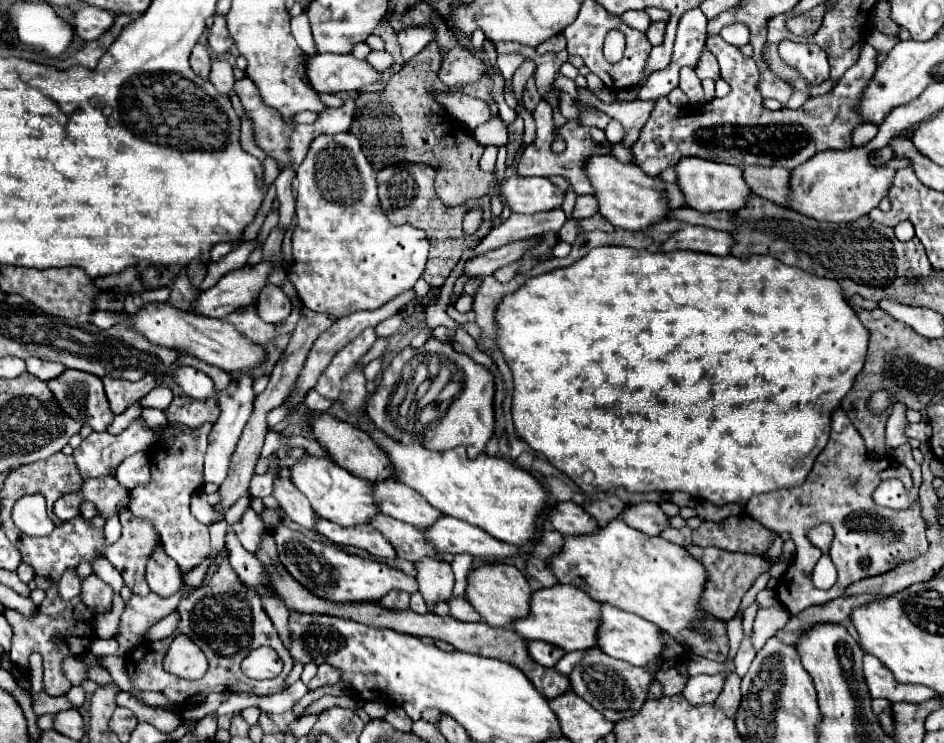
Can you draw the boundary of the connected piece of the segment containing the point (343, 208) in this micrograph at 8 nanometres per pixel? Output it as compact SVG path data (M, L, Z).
M339 132L335 136L321 134L315 138L297 170L297 180L299 222L293 232L293 266L289 276L303 306L315 312L331 312L335 318L341 318L357 310L379 308L399 292L415 286L427 262L427 236L413 226L391 226L387 216L383 216L377 198L375 170L365 158L355 134Z

